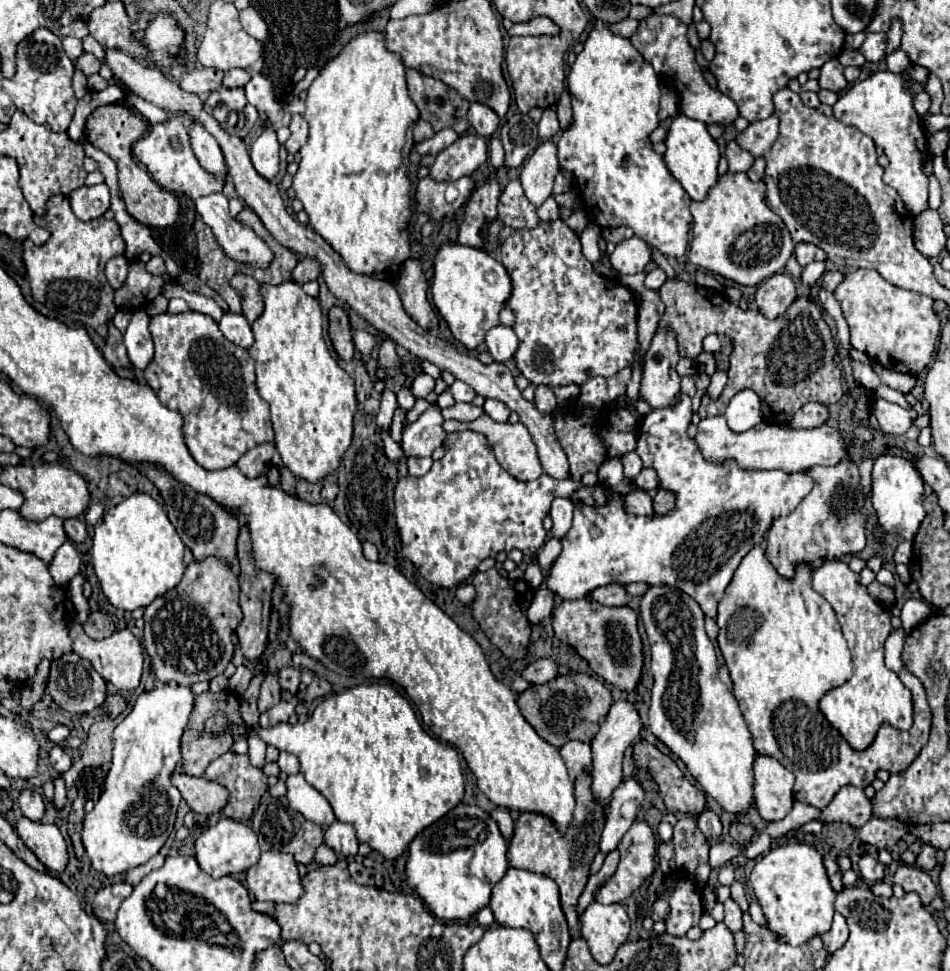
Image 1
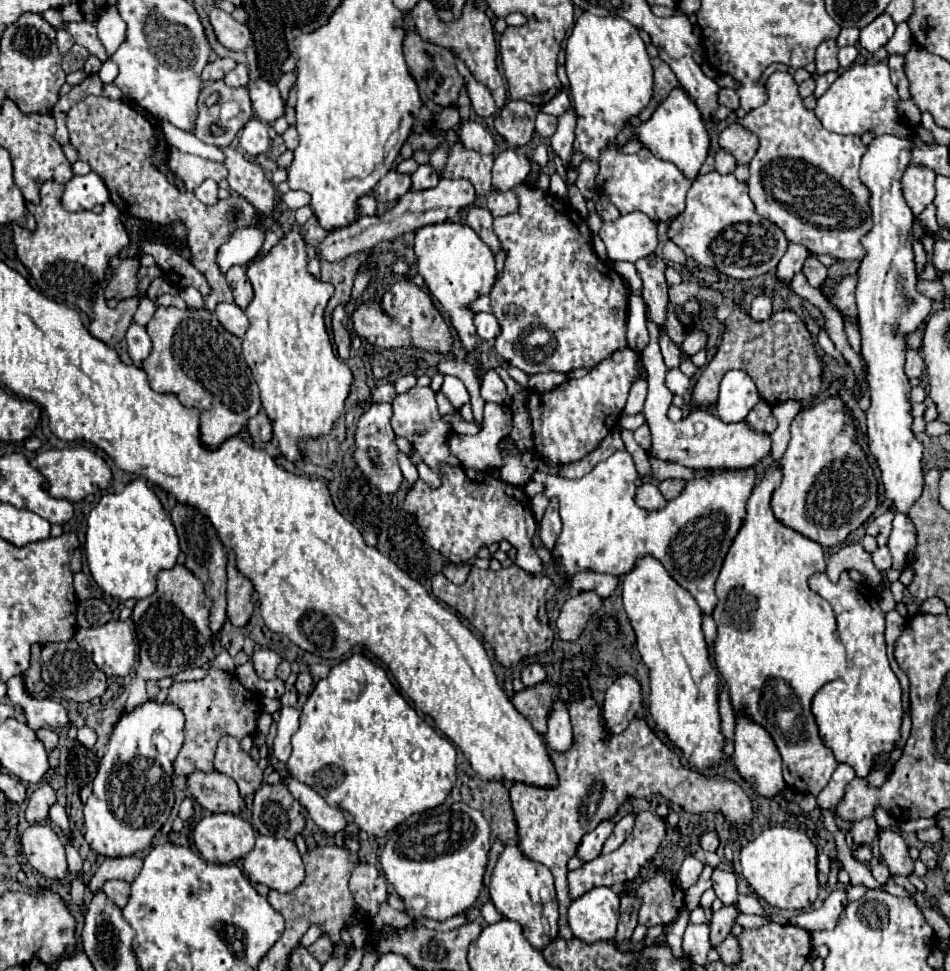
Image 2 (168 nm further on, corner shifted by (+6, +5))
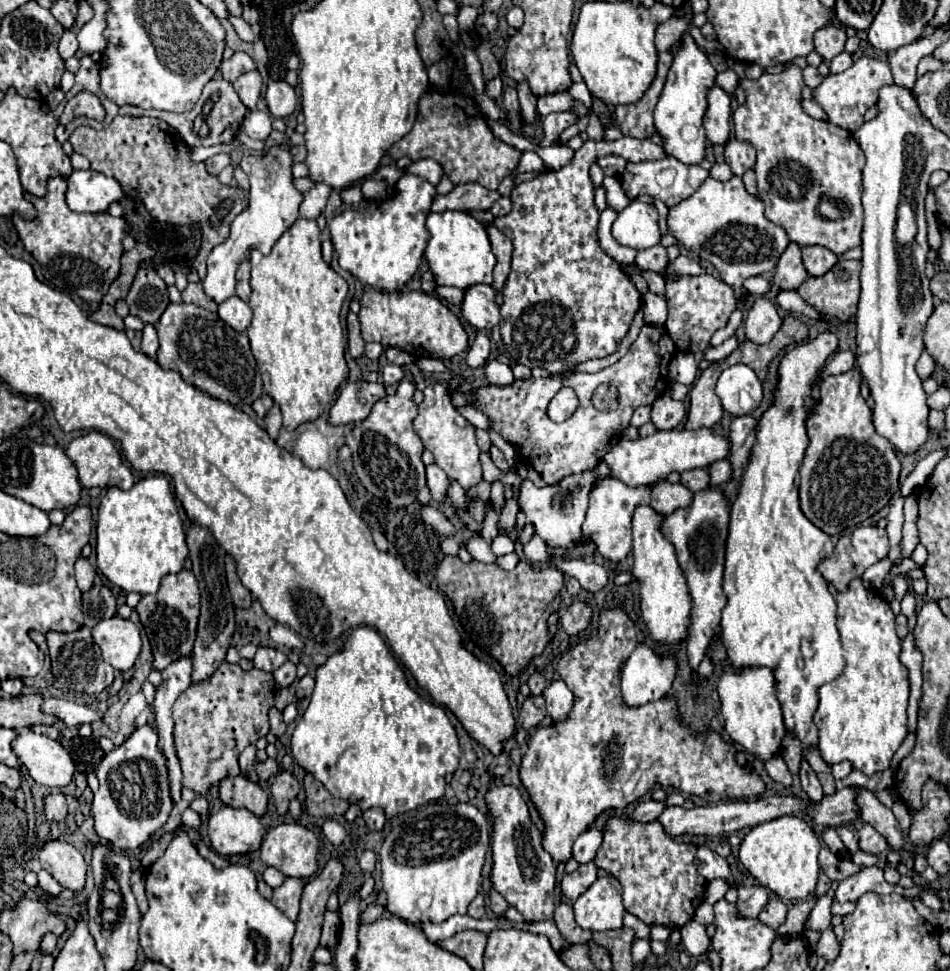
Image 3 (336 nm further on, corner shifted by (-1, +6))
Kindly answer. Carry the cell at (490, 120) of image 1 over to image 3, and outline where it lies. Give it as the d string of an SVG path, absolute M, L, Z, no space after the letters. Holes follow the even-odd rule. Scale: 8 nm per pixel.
M493 78L491 82L487 82L485 86L485 94L495 100L495 102L501 102L501 94L503 94L503 84L501 84L501 78Z

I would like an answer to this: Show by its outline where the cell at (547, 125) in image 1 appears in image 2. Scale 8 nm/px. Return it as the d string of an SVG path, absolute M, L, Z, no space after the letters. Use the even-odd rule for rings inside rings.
M542 111L536 115L536 131L540 133L540 137L552 137L552 133L556 131L556 125L558 125L558 117Z

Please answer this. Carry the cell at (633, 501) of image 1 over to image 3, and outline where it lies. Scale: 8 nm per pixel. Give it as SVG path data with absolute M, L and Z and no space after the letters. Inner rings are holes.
M665 480L657 482L651 488L651 508L659 514L673 514L677 508L685 508L691 504L693 492L689 492L681 484L669 484Z

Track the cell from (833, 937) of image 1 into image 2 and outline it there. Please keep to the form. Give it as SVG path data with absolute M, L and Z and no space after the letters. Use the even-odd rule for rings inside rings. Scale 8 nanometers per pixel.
M840 887L832 891L818 909L812 909L800 915L792 915L790 923L804 927L810 933L822 931L822 929L834 929L838 921L844 917L844 905L846 905L846 889Z

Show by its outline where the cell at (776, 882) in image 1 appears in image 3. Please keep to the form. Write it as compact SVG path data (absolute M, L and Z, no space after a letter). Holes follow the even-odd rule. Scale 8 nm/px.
M781 816L751 828L751 832L741 842L739 860L769 892L783 900L803 900L809 894L815 894L819 876L819 850L821 842L805 820L795 816Z

